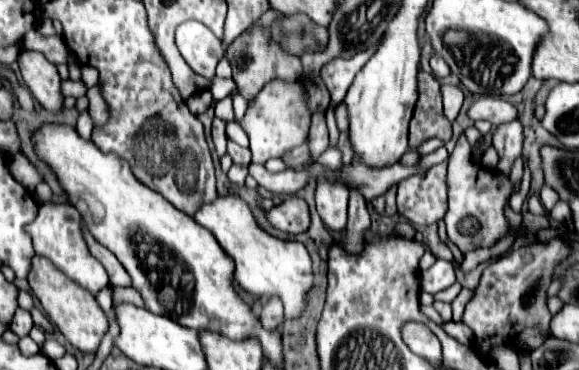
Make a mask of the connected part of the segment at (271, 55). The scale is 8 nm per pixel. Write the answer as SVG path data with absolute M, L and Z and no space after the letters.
M254 24L254 34L252 36L238 36L232 46L226 50L226 56L232 62L232 70L234 70L234 82L240 90L240 94L252 102L256 98L256 94L262 90L264 84L272 82L272 80L282 80L282 82L294 82L298 78L298 74L302 72L302 64L296 56L286 54L284 50L280 50L272 40L266 42L266 38L262 36L262 26Z

